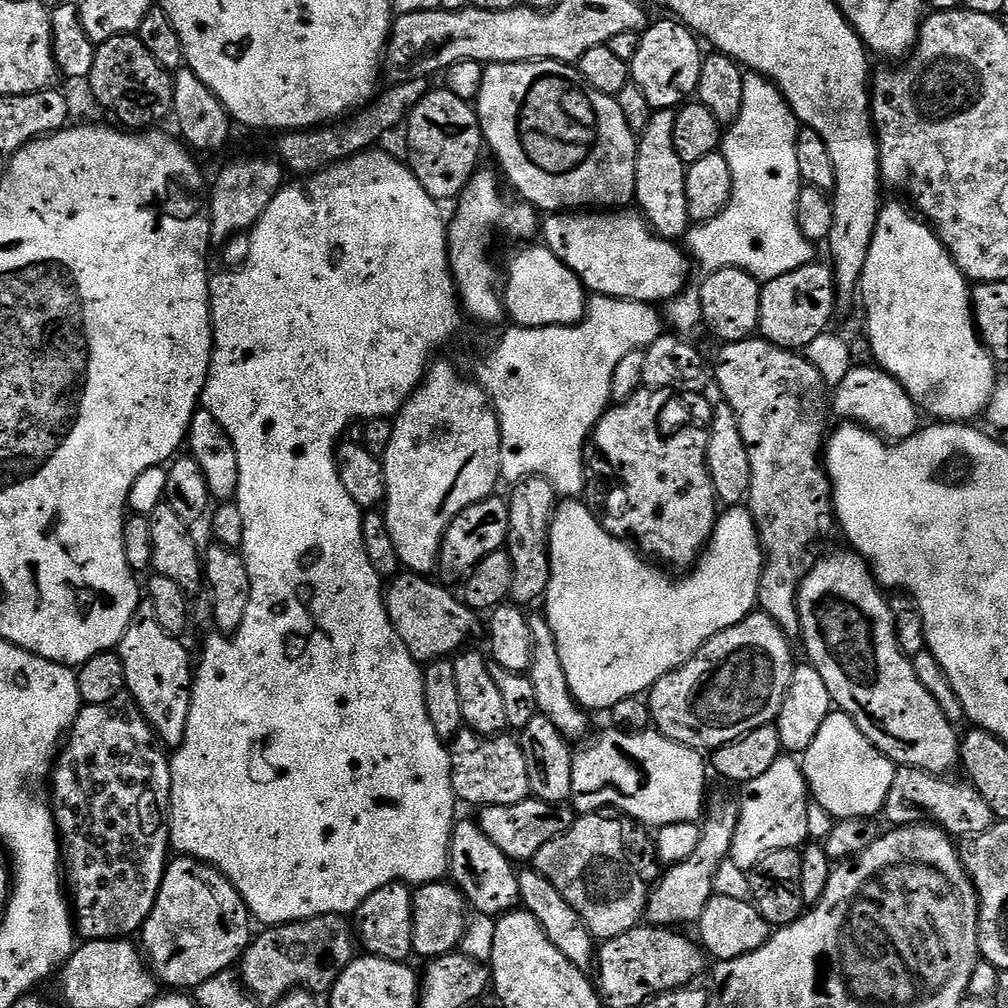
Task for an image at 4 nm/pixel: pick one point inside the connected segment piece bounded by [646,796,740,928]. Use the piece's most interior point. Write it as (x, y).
(680, 896)

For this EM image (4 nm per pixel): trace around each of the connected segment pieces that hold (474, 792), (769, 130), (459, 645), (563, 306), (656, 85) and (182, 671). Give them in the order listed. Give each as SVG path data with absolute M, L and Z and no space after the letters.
M462 730L450 744L452 758L452 789L461 805L476 804L480 808L490 806L514 806L529 799L530 774L526 774L526 754L520 748L519 739L511 735L480 736L477 732Z
M748 72L742 82L742 110L722 140L722 153L733 176L732 196L717 217L699 226L689 227L686 237L686 251L695 263L696 260L700 263L701 273L740 268L763 282L782 278L782 274L790 274L790 270L813 263L814 246L804 237L796 221L796 203L802 187L798 174L797 135L798 121L784 95L765 76Z
M404 570L399 576L391 577L384 593L384 605L390 614L390 622L417 662L455 657L482 632L481 617L453 593L452 597L443 588L443 583L440 584L431 584L423 575Z
M524 248L508 264L506 272L506 312L516 326L554 326L579 324L589 297L582 291L578 277L547 248Z
M664 18L649 23L640 37L638 54L634 54L630 65L631 83L637 84L646 94L646 102L654 109L679 109L695 93L700 73L701 41L692 29L675 18Z
M141 599L138 610L118 645L118 654L126 670L126 691L136 699L161 744L169 749L179 748L184 740L186 718L190 718L190 698L194 679L194 660L188 657L181 641L162 630L154 618L154 602Z

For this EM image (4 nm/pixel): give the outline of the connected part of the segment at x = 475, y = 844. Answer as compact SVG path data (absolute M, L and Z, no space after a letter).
M461 819L452 829L450 858L448 859L450 880L463 892L465 900L477 913L499 918L505 912L514 912L521 907L518 872L517 869L512 868L515 868L513 861L508 860L506 854L502 854L502 850L498 850L498 846L494 846L494 842L490 842L490 838L486 838L486 834L482 834L479 823L472 821L471 824L470 821Z

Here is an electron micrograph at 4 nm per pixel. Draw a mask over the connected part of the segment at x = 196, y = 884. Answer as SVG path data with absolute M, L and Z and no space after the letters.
M177 855L164 871L154 910L150 910L138 940L152 975L161 985L195 990L206 978L229 971L239 961L254 939L252 924L254 917L246 902L217 868Z

